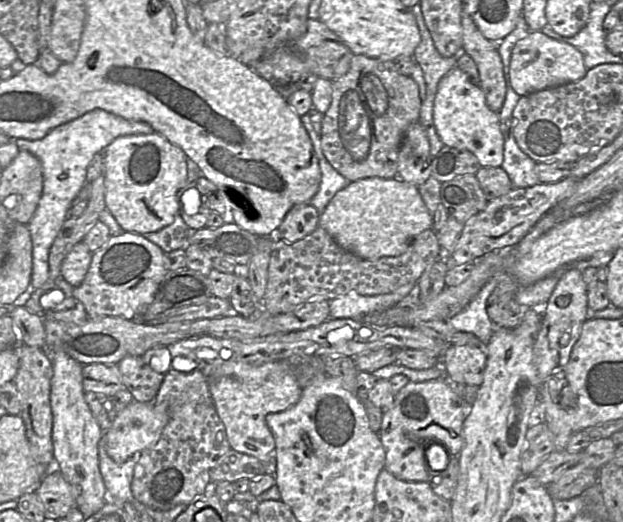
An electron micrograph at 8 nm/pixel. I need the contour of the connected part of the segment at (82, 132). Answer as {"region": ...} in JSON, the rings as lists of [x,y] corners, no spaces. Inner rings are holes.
{"region":[[[102,109],[92,110],[83,116],[52,129],[39,140],[16,139],[19,150],[36,156],[42,165],[43,192],[38,207],[27,224],[32,240],[31,288],[40,288],[49,275],[49,253],[70,209],[87,182],[87,169],[96,153],[103,153],[114,139],[120,136],[152,134],[149,124],[128,120]]]}

